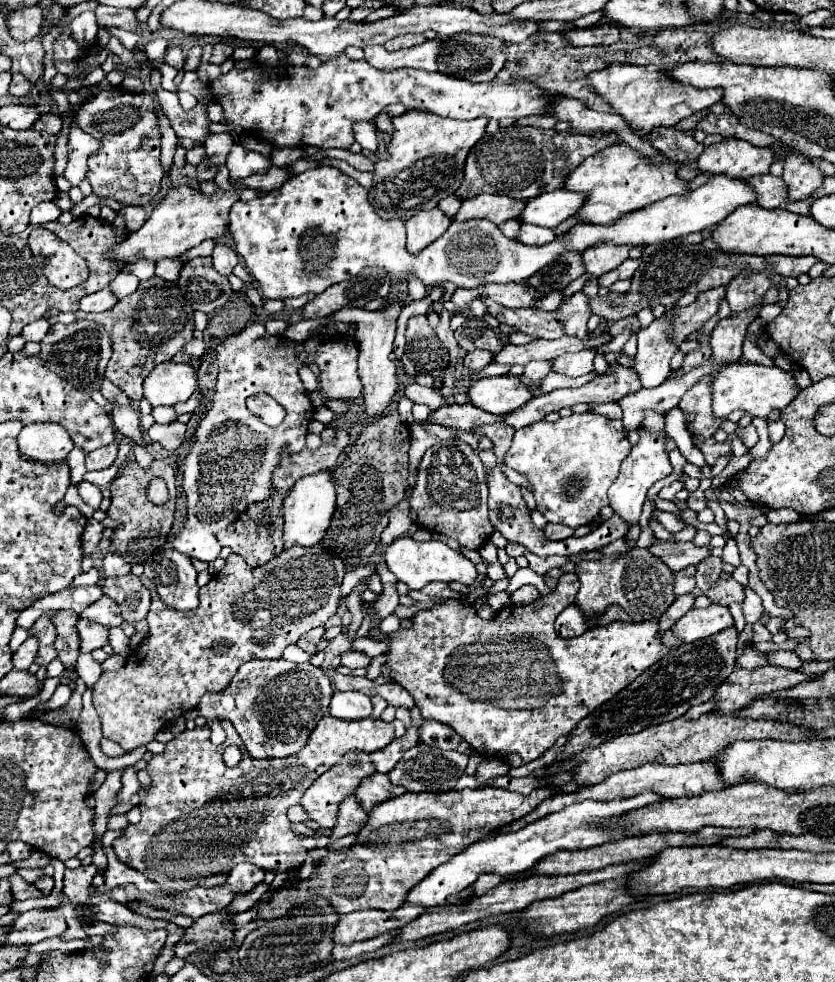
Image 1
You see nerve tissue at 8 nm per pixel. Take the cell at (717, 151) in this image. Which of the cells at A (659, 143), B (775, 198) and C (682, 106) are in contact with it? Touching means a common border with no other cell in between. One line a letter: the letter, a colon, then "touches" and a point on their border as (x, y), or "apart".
A: touches (705, 148)
B: touches (756, 175)
C: apart

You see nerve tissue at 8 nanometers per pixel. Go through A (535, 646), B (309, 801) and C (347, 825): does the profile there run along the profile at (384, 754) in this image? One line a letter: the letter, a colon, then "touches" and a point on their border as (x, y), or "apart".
A: touches (419, 712)
B: touches (374, 762)
C: apart

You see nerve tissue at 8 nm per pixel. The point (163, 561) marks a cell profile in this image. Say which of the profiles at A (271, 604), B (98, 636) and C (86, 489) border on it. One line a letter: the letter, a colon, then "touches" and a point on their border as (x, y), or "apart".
A: touches (166, 602)
B: apart
C: apart

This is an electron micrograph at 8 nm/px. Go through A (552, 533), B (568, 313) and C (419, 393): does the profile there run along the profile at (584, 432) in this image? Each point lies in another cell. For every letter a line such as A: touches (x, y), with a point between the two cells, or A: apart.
A: touches (561, 524)
B: apart
C: apart

